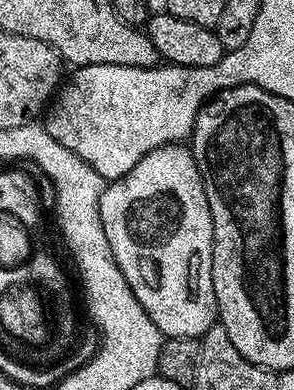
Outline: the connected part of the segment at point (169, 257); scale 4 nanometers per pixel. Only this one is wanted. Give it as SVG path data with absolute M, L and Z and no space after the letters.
M168 143L160 149L152 149L152 153L148 153L140 161L136 161L136 165L127 175L107 182L103 186L102 196L100 197L100 221L104 225L104 237L108 237L112 257L120 269L120 273L124 273L124 281L128 281L136 301L140 301L144 313L148 313L148 317L152 317L154 324L162 330L163 336L172 339L179 339L180 337L198 339L207 329L215 326L218 318L218 306L216 305L216 293L212 285L214 226L212 225L212 213L208 209L208 197L200 177L200 169L194 160L194 152L189 146Z

